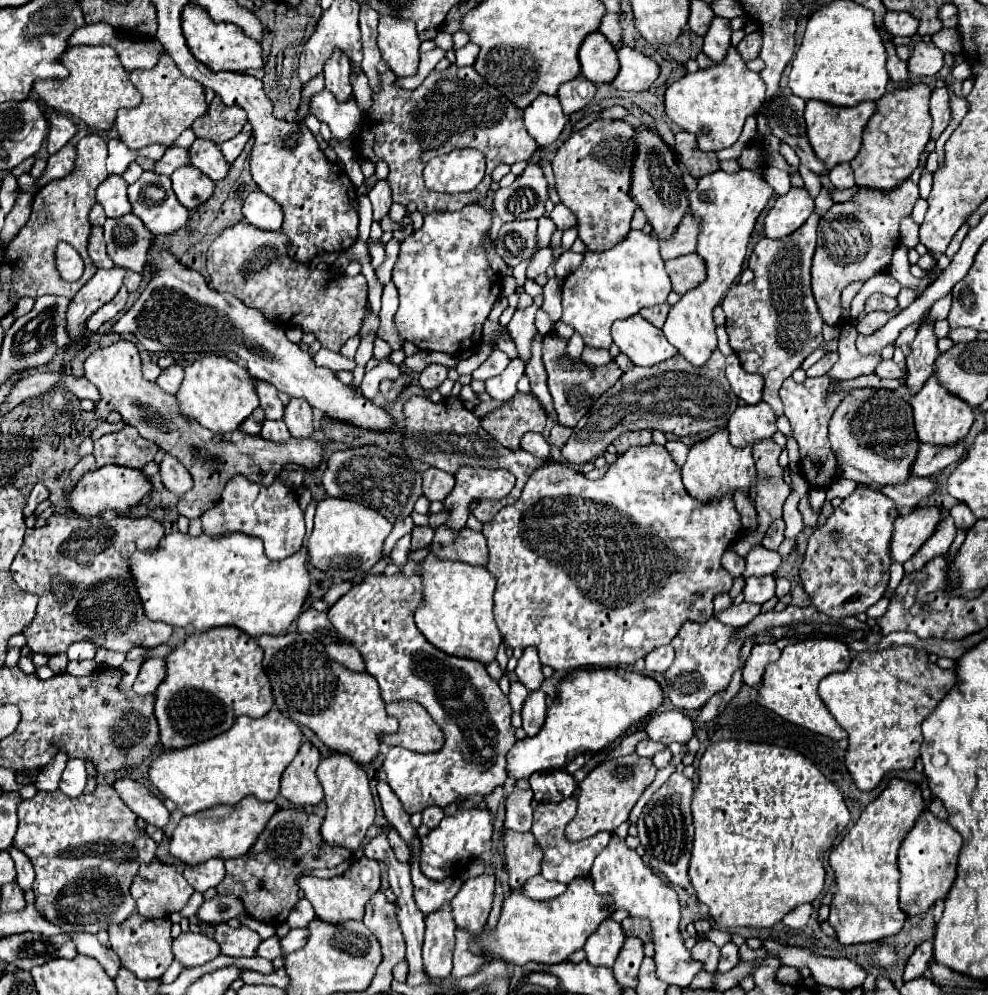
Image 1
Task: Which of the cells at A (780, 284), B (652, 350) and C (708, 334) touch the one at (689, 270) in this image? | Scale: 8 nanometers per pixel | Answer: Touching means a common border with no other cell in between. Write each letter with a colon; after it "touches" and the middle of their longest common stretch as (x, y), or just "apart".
A: apart
B: apart
C: touches (705, 273)

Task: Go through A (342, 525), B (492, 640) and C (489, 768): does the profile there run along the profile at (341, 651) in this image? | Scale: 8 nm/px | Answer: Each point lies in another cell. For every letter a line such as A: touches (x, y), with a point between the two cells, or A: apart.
A: apart
B: apart
C: touches (358, 651)

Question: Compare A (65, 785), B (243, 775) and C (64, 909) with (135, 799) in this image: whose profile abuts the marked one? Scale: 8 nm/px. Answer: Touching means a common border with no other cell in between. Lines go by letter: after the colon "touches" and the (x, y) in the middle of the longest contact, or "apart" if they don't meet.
A: apart
B: touches (158, 795)
C: touches (122, 800)

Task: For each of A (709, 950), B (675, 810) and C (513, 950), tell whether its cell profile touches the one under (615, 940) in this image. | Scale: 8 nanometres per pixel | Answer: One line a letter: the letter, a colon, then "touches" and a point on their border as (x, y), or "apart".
A: apart
B: apart
C: touches (594, 931)

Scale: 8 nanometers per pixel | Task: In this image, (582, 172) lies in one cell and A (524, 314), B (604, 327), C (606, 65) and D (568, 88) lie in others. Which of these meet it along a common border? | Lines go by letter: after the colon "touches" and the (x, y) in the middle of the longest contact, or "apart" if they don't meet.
A: apart
B: touches (612, 246)
C: apart
D: apart

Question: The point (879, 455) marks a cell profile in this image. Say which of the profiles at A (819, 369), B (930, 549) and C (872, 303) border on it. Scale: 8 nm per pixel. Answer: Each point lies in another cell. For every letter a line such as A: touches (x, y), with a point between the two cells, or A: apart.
A: apart
B: apart
C: apart

